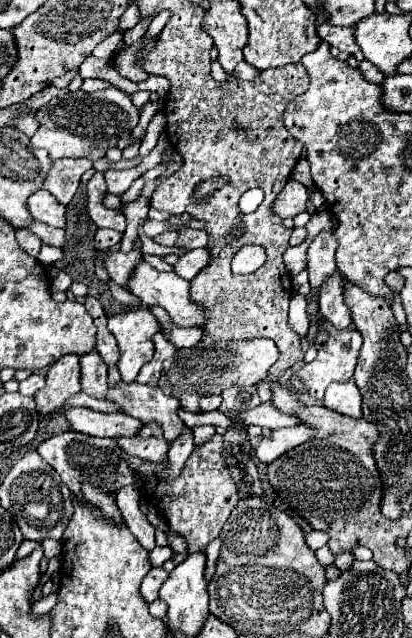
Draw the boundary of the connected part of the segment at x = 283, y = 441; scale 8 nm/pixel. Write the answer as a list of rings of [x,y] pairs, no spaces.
[[[296,425],[292,429],[280,429],[280,431],[272,431],[270,437],[264,437],[256,447],[254,447],[254,455],[258,457],[260,463],[272,463],[274,459],[278,459],[280,455],[284,455],[286,451],[290,451],[296,445],[306,443],[312,437],[312,429],[306,425]]]

